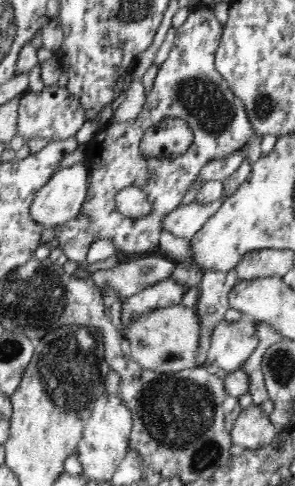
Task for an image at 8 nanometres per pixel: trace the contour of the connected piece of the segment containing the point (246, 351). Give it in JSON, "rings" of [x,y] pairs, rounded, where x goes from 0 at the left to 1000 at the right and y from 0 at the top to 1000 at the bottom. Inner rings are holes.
{"rings":[[[817,656],[790,665],[753,660],[715,689],[702,741],[722,749],[725,757],[759,759],[766,767],[820,761],[820,755],[837,747],[847,730],[854,730],[854,722],[875,714],[875,702],[868,665],[847,656]]]}

